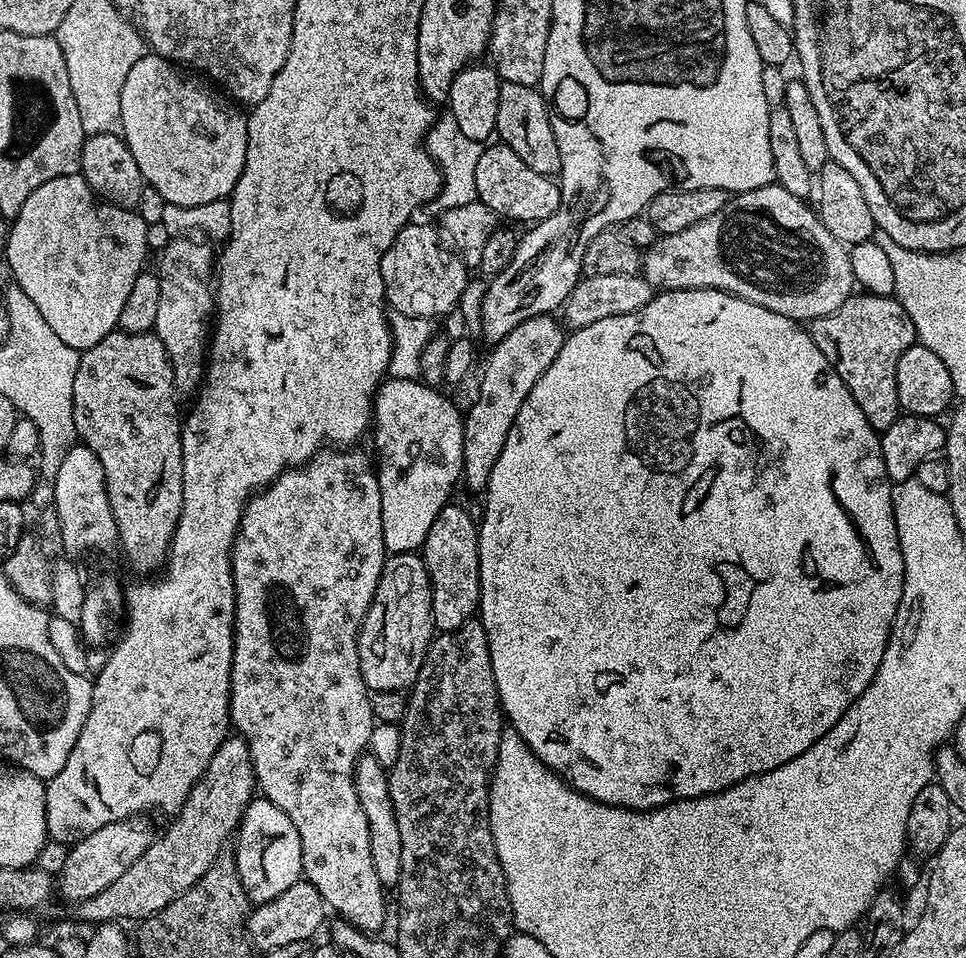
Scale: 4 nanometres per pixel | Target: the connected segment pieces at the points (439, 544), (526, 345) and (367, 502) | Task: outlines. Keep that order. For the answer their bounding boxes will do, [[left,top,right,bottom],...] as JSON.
[[422,502,480,633],[463,315,566,493],[228,450,390,934]]

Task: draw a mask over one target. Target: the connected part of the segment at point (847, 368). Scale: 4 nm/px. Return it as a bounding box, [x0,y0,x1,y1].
[810,291,917,434]

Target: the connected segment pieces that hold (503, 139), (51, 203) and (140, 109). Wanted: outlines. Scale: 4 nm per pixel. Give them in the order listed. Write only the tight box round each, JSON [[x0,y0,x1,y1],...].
[[495,82,562,177],[11,173,150,350],[120,54,248,206]]

